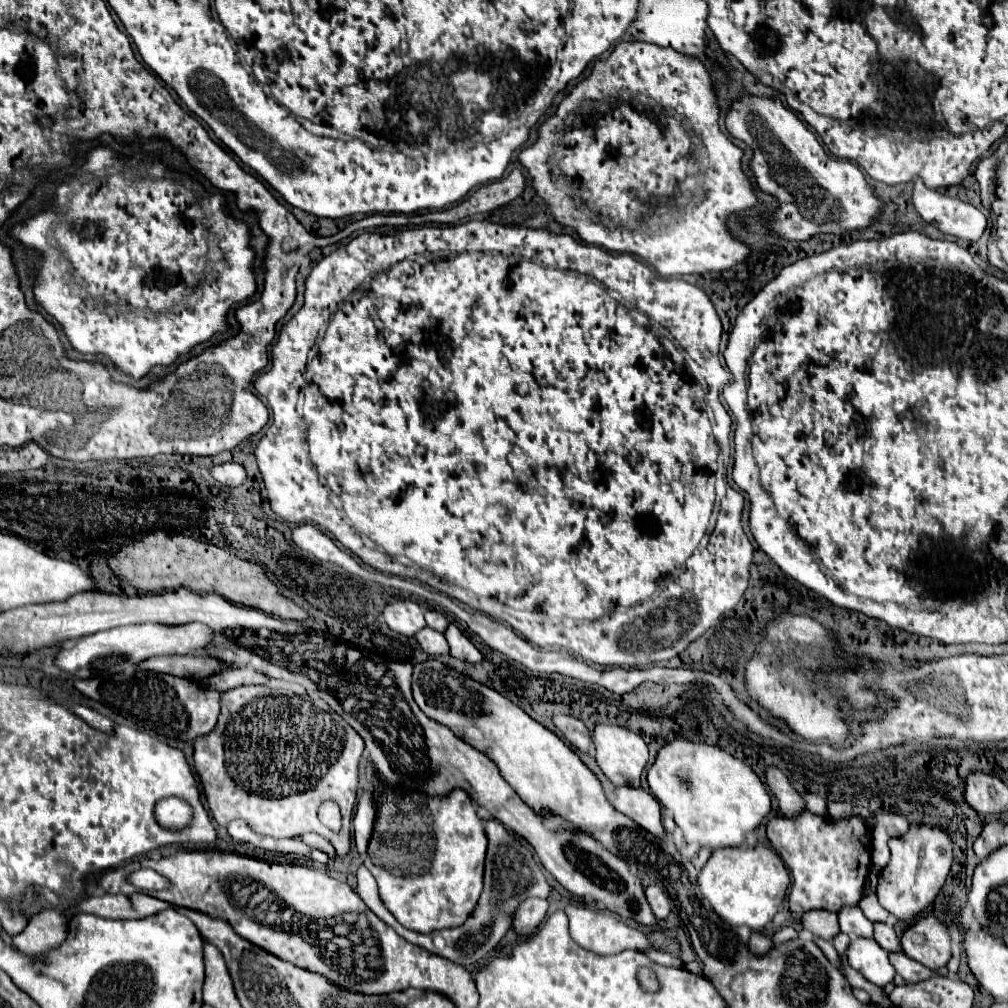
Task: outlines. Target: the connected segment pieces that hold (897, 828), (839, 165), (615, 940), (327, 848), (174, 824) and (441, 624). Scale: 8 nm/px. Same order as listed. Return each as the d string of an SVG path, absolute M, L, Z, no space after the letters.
M876 813L876 829L872 831L872 861L878 867L886 867L890 861L890 847L888 841L892 837L902 837L904 833L908 833L910 823L906 817L902 815L894 815L894 813Z
M744 95L740 101L732 105L732 111L726 117L728 131L736 137L746 141L754 149L752 171L756 173L758 187L766 193L772 193L780 201L780 209L772 215L768 223L770 229L778 231L786 239L792 241L806 241L816 233L846 233L846 231L860 231L870 225L870 221L878 215L880 199L874 195L872 187L868 187L862 171L858 165L840 161L824 153L822 145L816 141L816 135L798 119L794 111L782 105L780 99L766 99L766 97L750 97Z
M568 905L565 908L565 913L570 924L570 935L578 945L586 947L588 951L594 953L602 953L602 955L616 955L624 949L652 949L654 945L646 941L646 937L642 935L642 931L626 925L624 921L606 915L606 913L590 909L582 905Z
M306 833L306 835L302 835L302 839L304 839L306 843L310 843L312 847L316 847L316 849L324 851L330 859L334 859L334 857L336 857L336 851L334 851L334 847L332 847L332 843L330 843L328 839L324 839L324 837L316 835L316 833Z
M166 797L160 799L154 807L154 817L160 827L170 829L170 831L180 831L186 829L192 823L194 811L190 803L182 797Z
M426 611L426 625L444 633L448 629L448 619L438 611Z

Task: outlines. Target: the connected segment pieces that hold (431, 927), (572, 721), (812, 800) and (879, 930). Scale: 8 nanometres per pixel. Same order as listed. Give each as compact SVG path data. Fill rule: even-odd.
M372 763L366 767L366 777L368 783L378 781L378 785L372 785L378 817L372 827L364 867L374 875L380 899L412 931L432 933L460 927L476 909L484 889L488 839L474 801L460 787L446 795L402 795L398 789L390 791L388 785L380 783Z
M556 715L554 717L554 725L558 727L558 731L562 733L562 737L578 751L584 753L592 753L594 749L594 741L592 741L592 733L588 731L588 727L570 715Z
M808 793L808 795L804 795L804 801L806 801L808 811L812 811L816 815L828 815L828 805L826 805L826 801L822 797Z
M874 923L874 939L886 951L898 951L898 937L892 925L888 923Z

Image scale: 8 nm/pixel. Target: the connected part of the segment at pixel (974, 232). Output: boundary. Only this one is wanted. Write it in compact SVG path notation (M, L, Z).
M922 181L914 183L912 201L920 217L938 227L944 235L978 241L986 229L986 217L974 205L932 191Z

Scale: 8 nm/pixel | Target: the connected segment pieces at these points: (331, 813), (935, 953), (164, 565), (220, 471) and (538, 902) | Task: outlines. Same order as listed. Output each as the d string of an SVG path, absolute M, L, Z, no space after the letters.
M328 801L328 803L322 803L320 805L320 821L324 825L328 825L328 829L332 831L340 831L342 823L340 823L340 809L336 803Z
M934 915L920 917L910 929L904 931L900 937L902 949L908 957L920 961L932 971L938 971L940 967L946 967L950 959L950 929L944 921L940 921Z
M152 533L142 541L120 549L112 559L108 559L108 563L124 581L128 581L138 591L144 591L144 593L170 591L170 589L158 589L158 587L174 587L174 589L186 587L186 589L192 589L194 593L214 591L236 605L254 607L282 619L304 621L308 617L304 609L300 609L294 601L278 593L276 585L266 577L260 565L240 559L234 553L224 551L216 545L200 543L184 535Z
M224 463L224 465L216 465L210 469L212 477L220 483L220 485L226 485L226 487L238 487L244 483L246 479L246 471L242 465L238 463Z
M526 899L512 915L512 929L518 937L530 937L546 917L548 901L546 899Z

